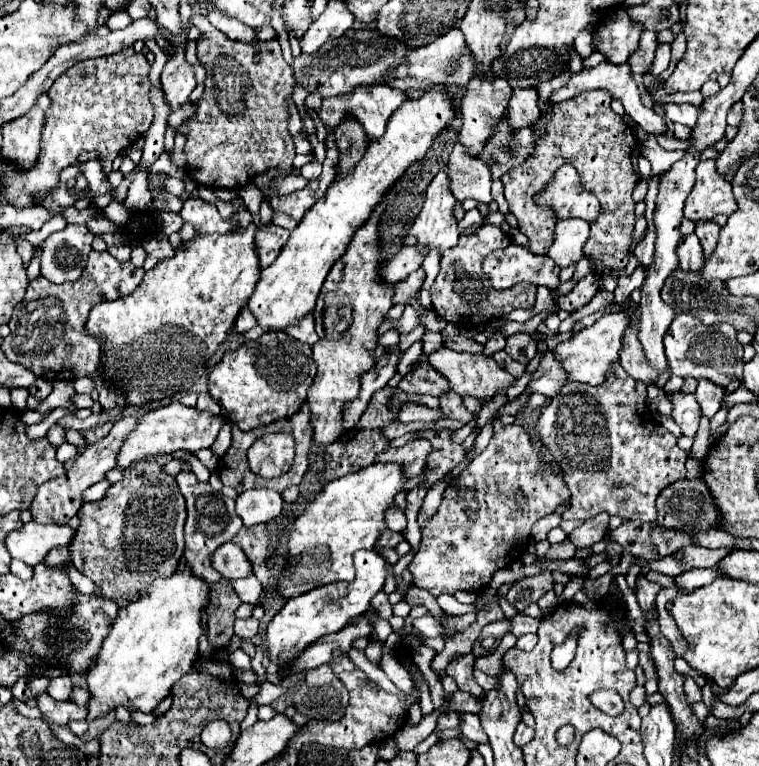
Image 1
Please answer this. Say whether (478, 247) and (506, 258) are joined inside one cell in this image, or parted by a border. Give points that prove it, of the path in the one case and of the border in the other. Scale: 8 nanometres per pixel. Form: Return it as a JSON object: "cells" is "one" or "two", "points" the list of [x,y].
{"cells":"two","points":[[511,241],[508,247],[494,250],[483,261],[482,270],[485,277],[489,278],[489,281]]}

